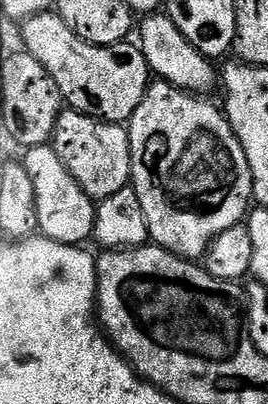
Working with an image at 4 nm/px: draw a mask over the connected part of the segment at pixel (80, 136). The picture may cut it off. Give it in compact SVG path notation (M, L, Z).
M64 109L56 121L52 146L56 157L72 173L76 185L88 193L88 197L101 201L131 186L130 132L121 123L105 123L73 109Z

